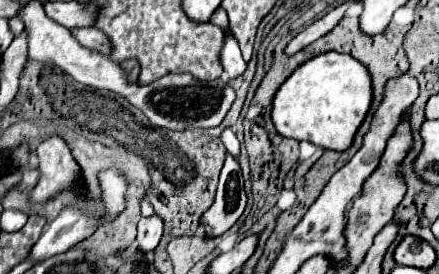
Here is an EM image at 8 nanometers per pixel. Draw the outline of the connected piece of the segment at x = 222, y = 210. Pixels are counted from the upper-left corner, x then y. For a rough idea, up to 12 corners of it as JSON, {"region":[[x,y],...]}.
{"region":[[231,154],[215,202],[201,214],[207,238],[221,236],[247,208],[241,168]]}

